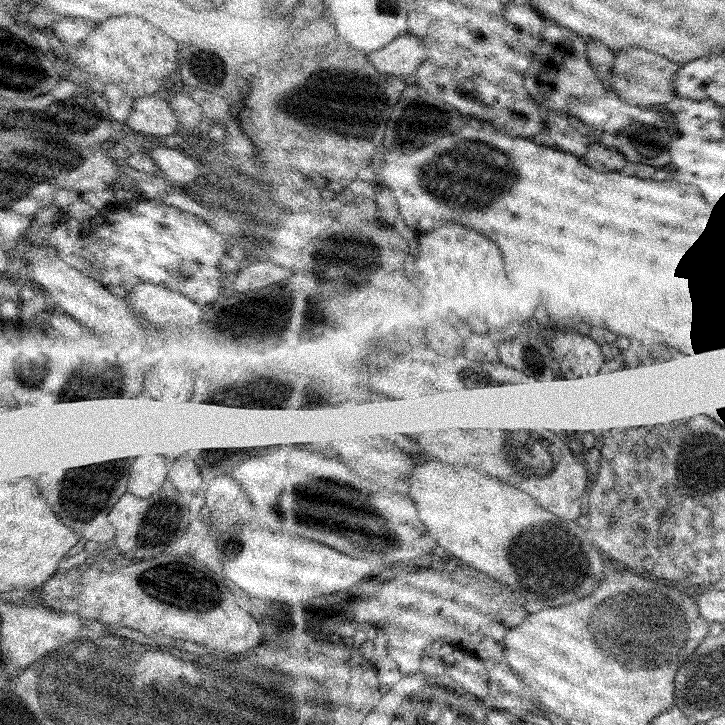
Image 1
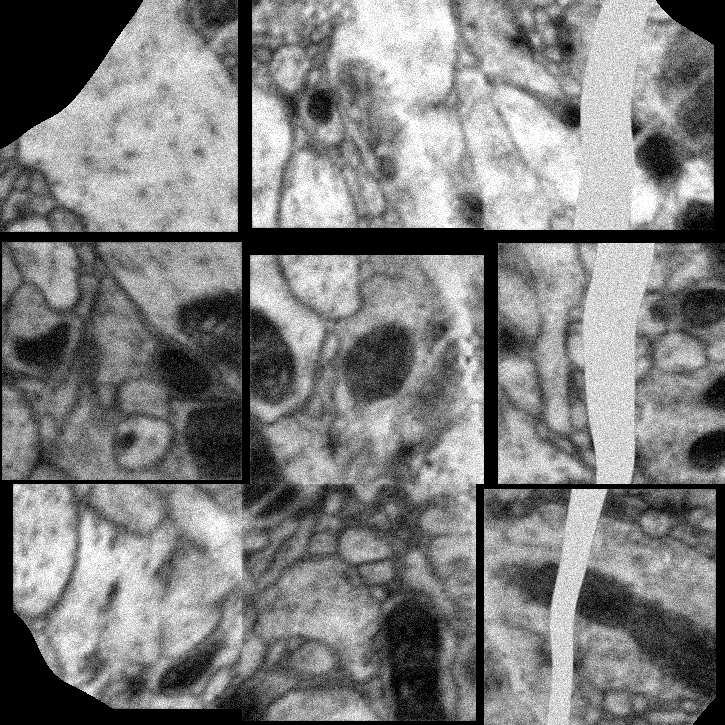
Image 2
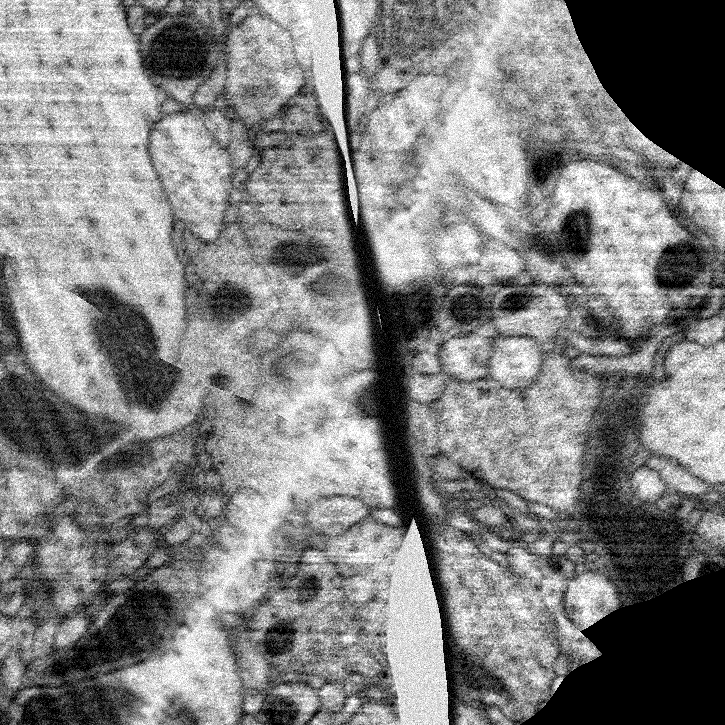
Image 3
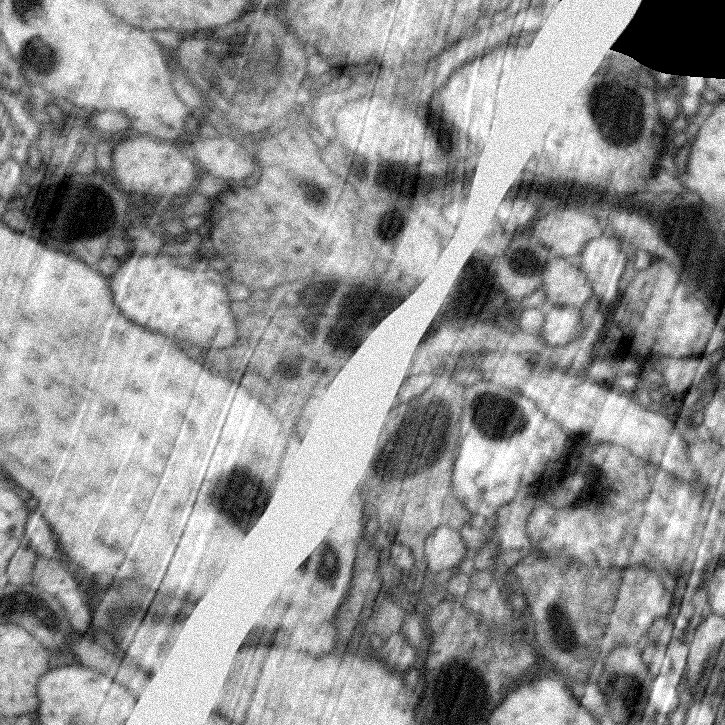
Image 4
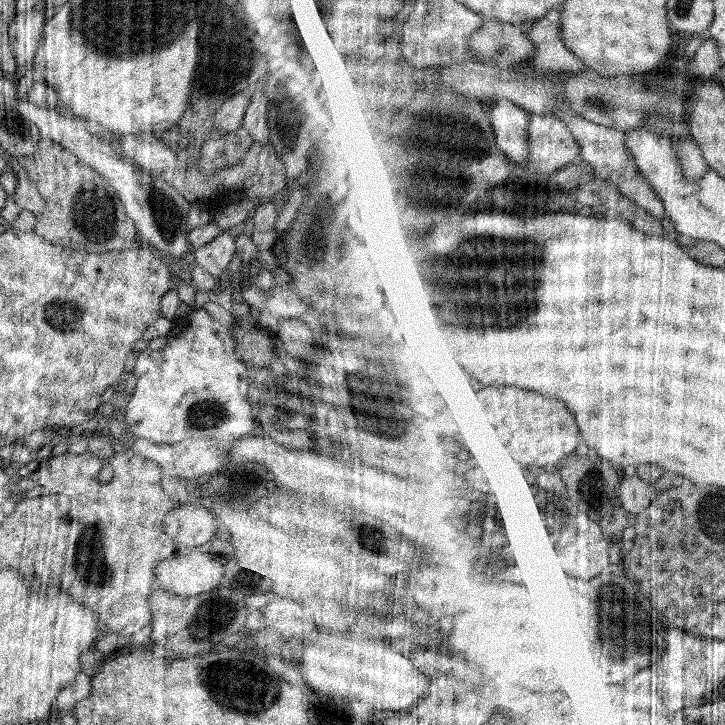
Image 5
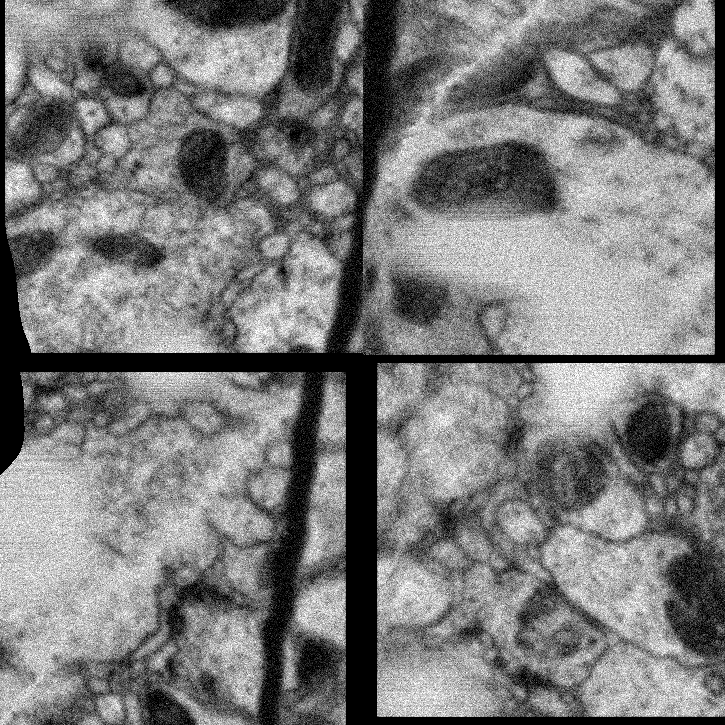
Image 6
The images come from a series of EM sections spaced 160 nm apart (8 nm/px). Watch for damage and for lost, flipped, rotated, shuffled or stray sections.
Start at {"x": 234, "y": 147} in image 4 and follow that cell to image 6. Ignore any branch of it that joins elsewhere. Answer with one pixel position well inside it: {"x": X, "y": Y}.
{"x": 517, "y": 520}

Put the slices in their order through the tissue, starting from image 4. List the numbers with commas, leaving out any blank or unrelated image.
4, 3, 6, 5, 2, 1

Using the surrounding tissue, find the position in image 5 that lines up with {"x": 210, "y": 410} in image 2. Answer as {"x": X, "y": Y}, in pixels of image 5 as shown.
{"x": 472, "y": 198}

